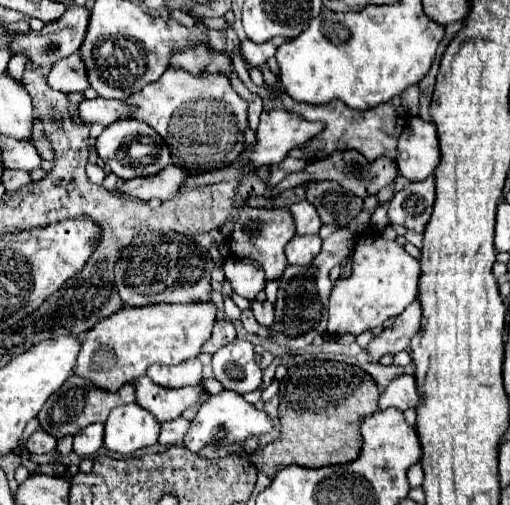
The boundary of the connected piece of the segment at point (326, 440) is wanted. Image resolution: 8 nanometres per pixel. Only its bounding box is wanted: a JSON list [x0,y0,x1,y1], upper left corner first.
[251,360,379,478]

